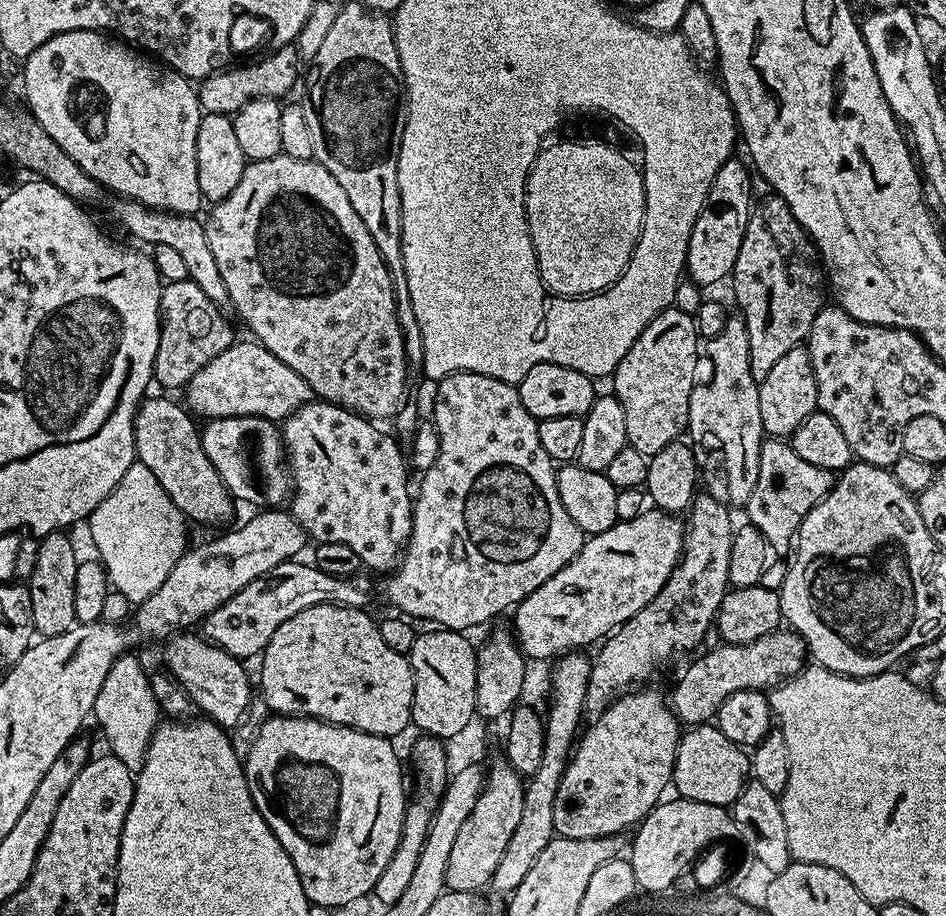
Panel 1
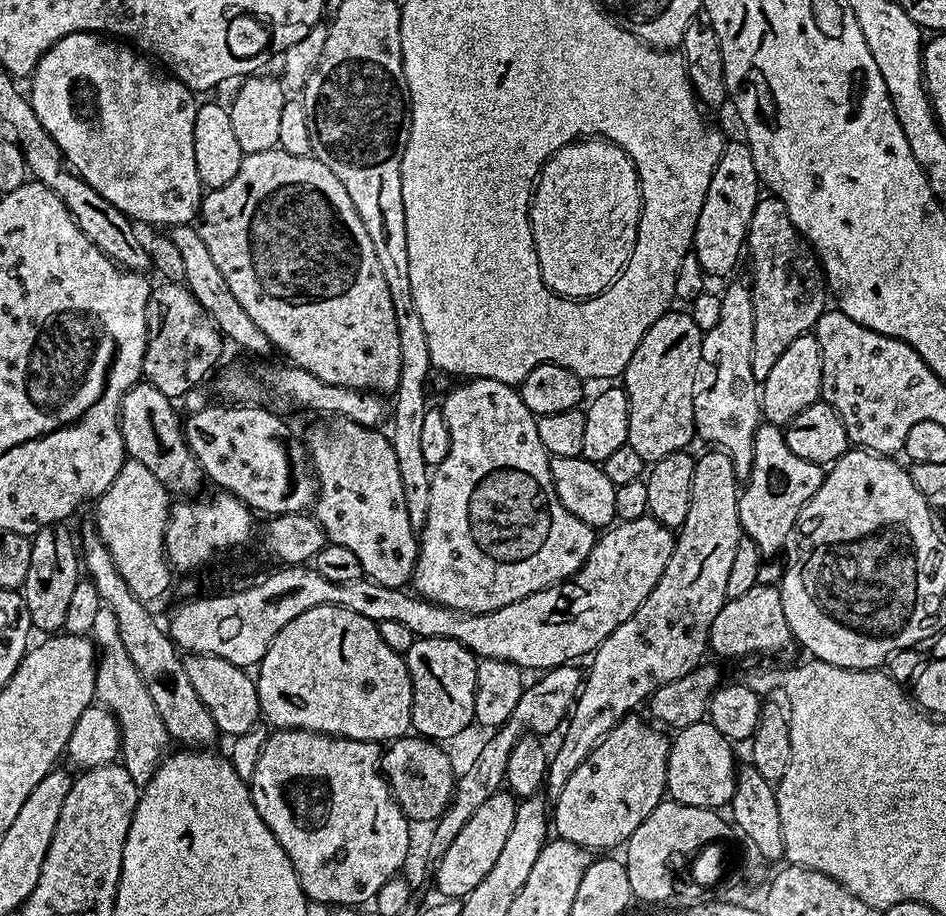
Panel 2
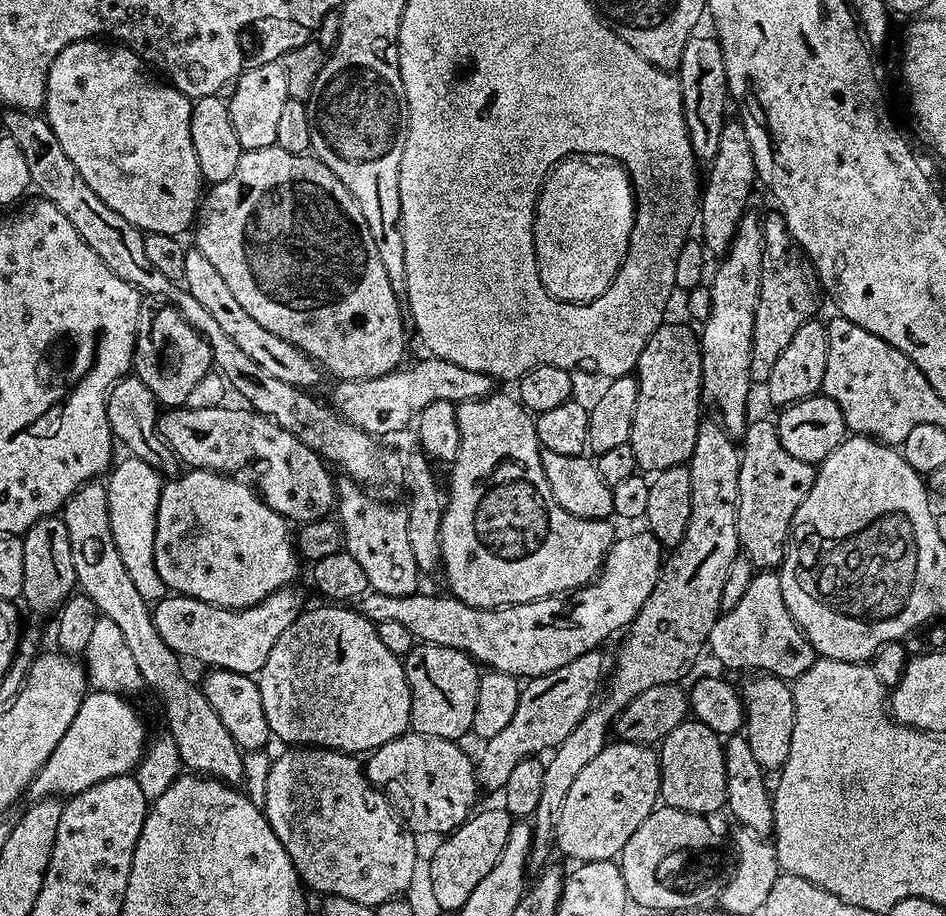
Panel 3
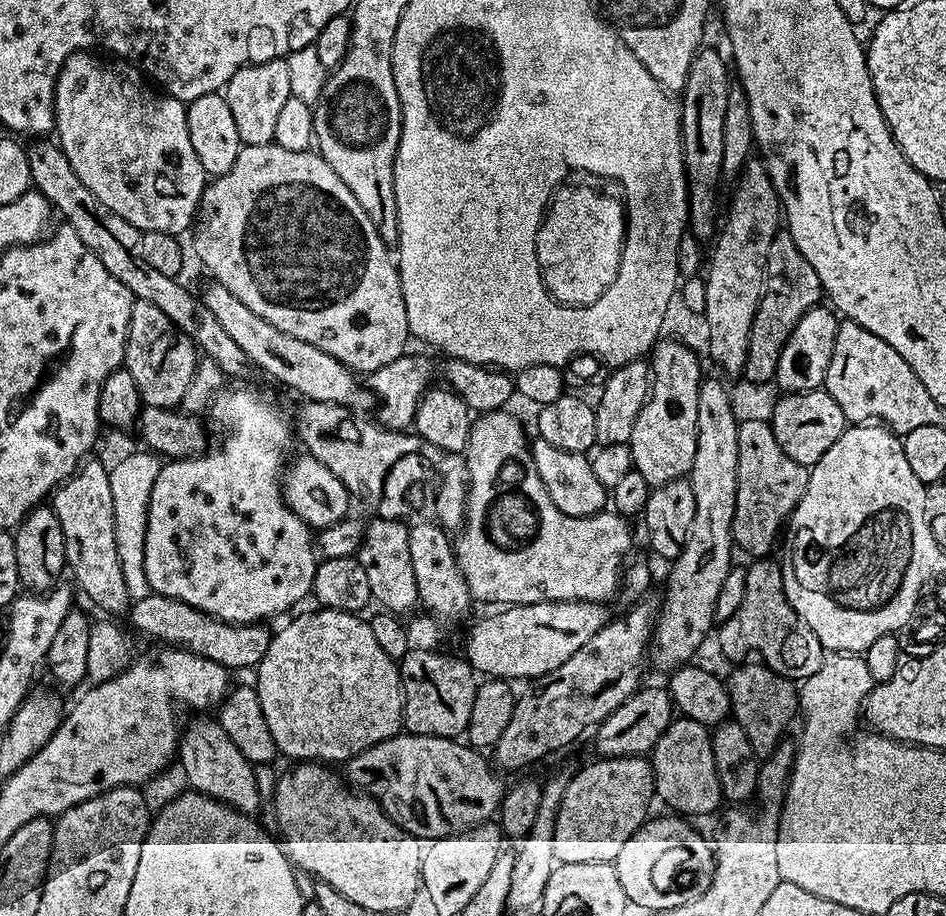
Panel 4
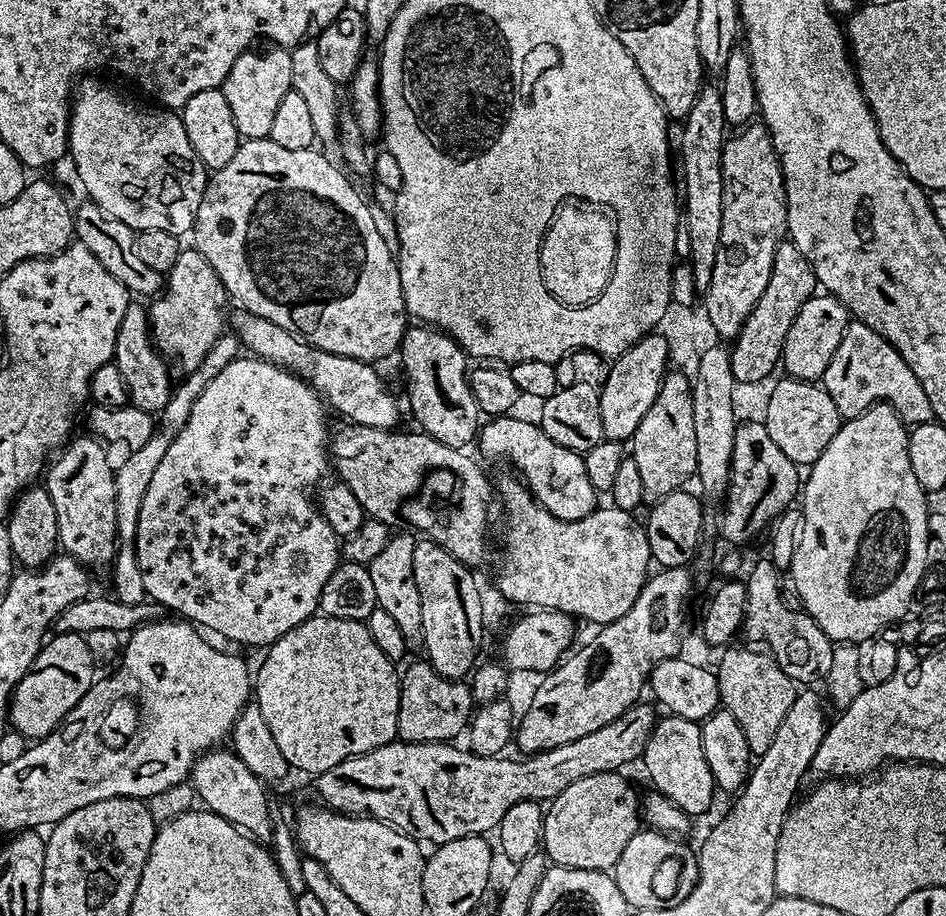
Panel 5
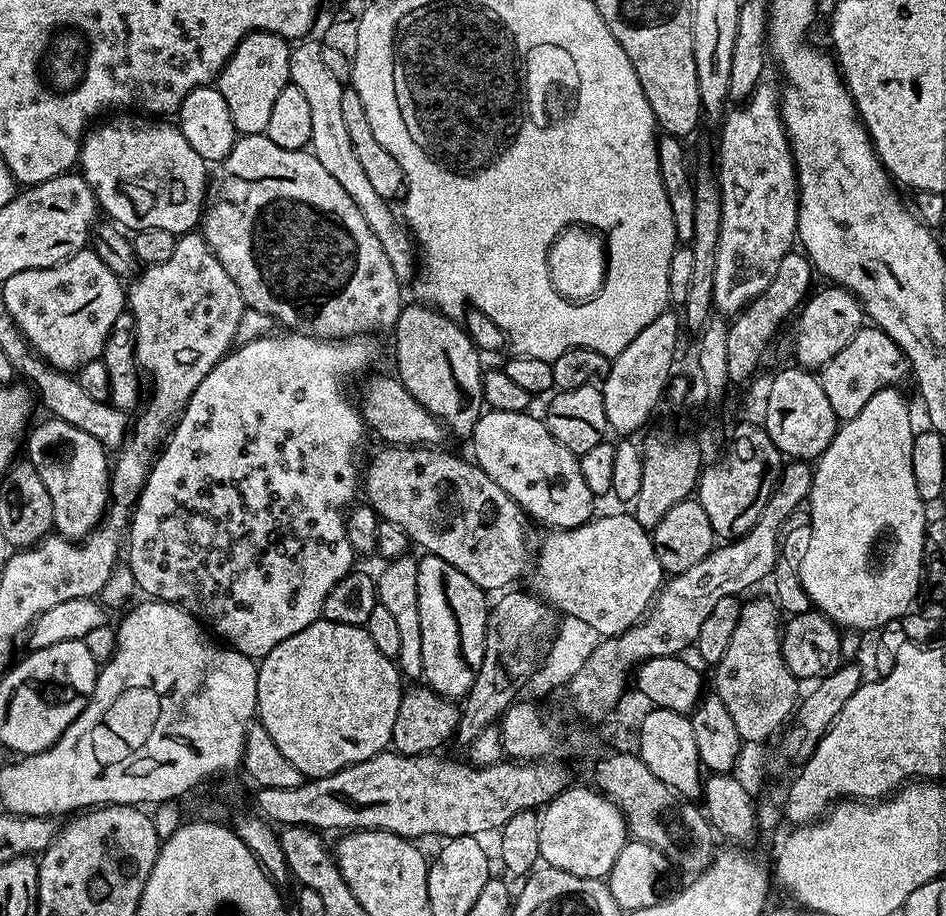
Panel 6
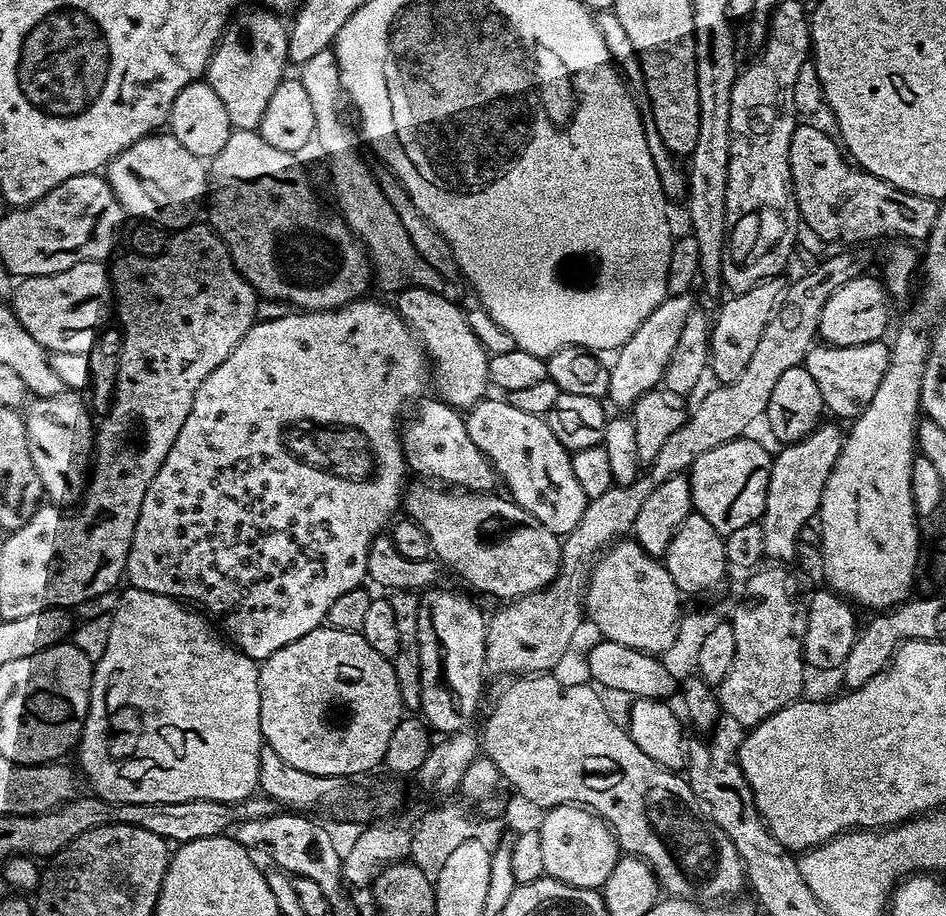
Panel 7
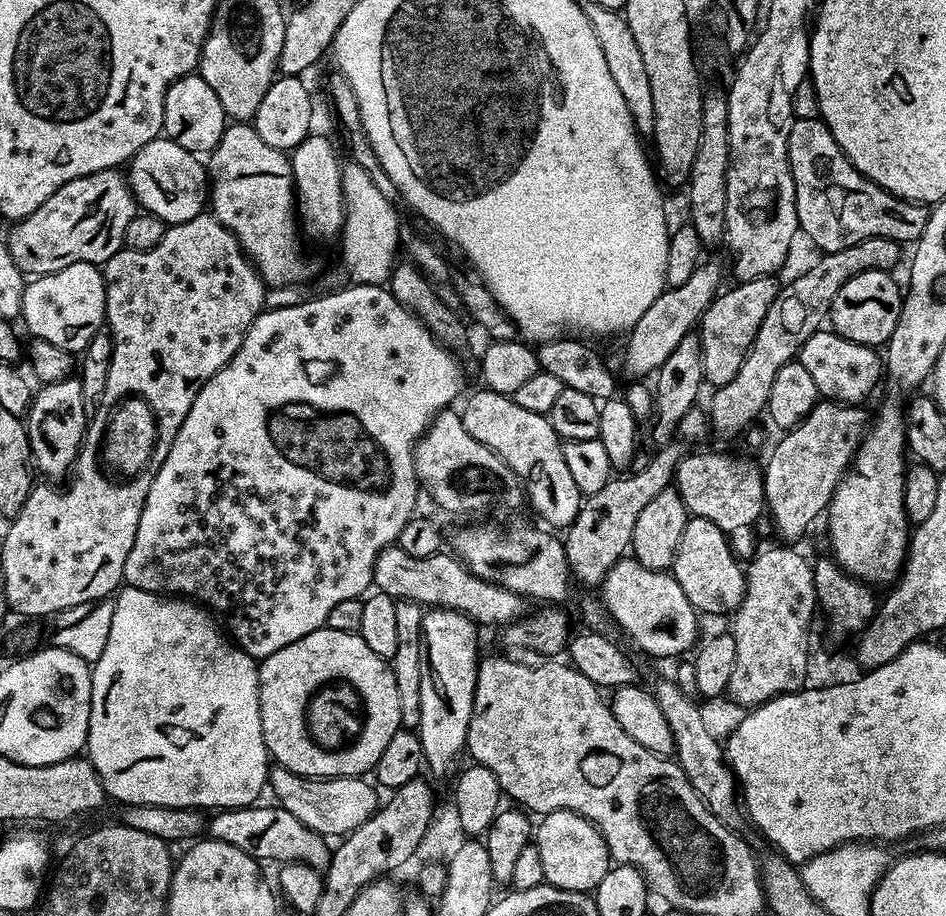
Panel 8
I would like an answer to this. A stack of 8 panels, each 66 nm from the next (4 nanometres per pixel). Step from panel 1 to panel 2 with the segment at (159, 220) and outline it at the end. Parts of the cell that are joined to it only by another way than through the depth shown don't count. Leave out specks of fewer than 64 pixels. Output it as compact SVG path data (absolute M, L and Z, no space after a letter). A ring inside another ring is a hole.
M177 224L171 229L170 235L174 246L178 246L178 250L180 250L182 263L186 269L183 283L194 294L194 298L199 304L208 311L210 318L220 329L221 336L225 341L232 343L233 340L238 347L260 356L256 358L267 357L264 355L273 351L270 338L266 338L266 334L262 334L262 330L258 330L258 326L254 326L250 314L246 314L246 310L242 310L238 298L234 298L230 286L226 286L226 278L222 278L218 265L214 263L214 257L211 256L210 250L206 250L206 242L202 242L199 231L192 224Z

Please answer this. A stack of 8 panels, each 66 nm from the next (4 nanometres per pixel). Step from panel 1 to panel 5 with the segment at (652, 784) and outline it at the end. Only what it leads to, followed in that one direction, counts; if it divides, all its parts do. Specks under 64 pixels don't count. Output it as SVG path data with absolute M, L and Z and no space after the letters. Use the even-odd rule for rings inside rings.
M623 771L599 772L578 778L547 805L542 851L557 868L615 869L626 842L642 828L642 800Z

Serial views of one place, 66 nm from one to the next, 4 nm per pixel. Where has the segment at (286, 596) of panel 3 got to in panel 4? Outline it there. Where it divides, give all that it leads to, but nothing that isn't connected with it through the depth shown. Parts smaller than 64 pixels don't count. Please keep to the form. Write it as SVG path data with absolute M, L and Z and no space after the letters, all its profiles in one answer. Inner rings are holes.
M151 595L135 601L130 608L132 624L148 636L156 640L164 640L165 645L193 652L212 662L218 662L223 668L255 669L260 659L266 654L273 633L267 632L263 623L259 624L227 624L216 620L202 610L194 610L194 606L186 606L186 602L178 602L174 598Z

